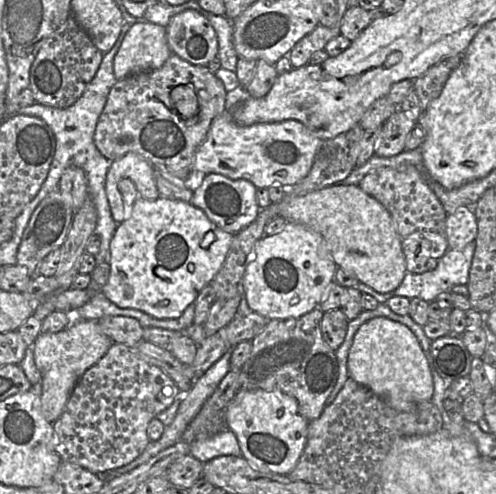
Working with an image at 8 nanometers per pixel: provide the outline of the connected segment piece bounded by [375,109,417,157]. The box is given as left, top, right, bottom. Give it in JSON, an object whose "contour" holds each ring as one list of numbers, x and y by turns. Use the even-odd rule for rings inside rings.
{"contour":[[398,109,382,125,380,136,376,142,375,155,391,157,405,150,407,136,417,122,408,118]]}

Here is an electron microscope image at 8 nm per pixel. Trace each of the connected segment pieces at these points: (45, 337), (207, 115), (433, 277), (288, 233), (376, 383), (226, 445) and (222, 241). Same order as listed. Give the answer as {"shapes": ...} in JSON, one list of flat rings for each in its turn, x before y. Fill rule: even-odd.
{"shapes":[[[79,319,57,333,38,335,33,342,33,355,41,375,41,409,49,423,53,424,61,416,79,379,107,353,112,344,97,321,85,319]],[[172,53,158,69,131,74,118,80,111,88,94,134,94,142,101,154,113,162,133,152,147,160,164,178,178,187,195,190,201,183,201,174,194,173,194,162,200,145,206,139,213,121,226,110,228,91,225,84,207,66,194,65],[179,85,192,87,198,97,199,111,191,119,179,116,171,101,172,90]],[[475,240,466,245,462,250,454,250,449,248,447,252,439,258,439,263,434,270,428,270,421,274,415,274,407,271,402,283,391,292,377,292,362,282,358,284,357,288,362,293,372,295,379,303,386,303,393,296,404,296,409,299,418,297,426,302,435,301,440,293,451,292,455,285,467,285,475,248]],[[287,222,278,234,264,235,255,243,243,277,243,297,253,312,269,320,298,318,319,307,337,268,319,233]],[[386,317,372,318,358,328,348,353,348,373,397,411,410,411,418,402,433,397,433,376,417,337,406,325]],[[224,428,208,438,195,438,190,443,190,455,202,463,220,456,242,456,238,439,233,431]],[[139,196,130,218,119,223,115,230,110,243,110,275,100,291,120,308,140,310,156,319,179,318,221,269,234,235,220,229,192,203,161,196,149,201]]]}

